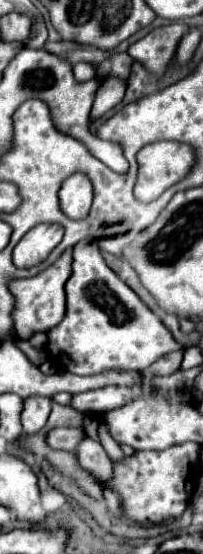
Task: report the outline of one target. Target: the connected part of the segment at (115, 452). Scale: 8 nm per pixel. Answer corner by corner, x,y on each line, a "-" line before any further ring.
99,425
99,437
101,437
101,445
105,447
105,451
107,451
107,455
109,455
109,459
113,463
117,463
117,461
121,461
125,457
121,447
111,439
111,435
107,435
107,427
105,425

